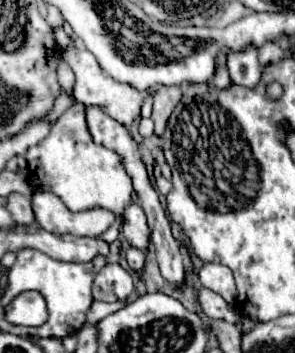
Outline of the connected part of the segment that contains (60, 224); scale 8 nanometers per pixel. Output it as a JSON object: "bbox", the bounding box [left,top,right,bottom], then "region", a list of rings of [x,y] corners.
{"bbox":[32,191,116,237],"region":[[[36,191],[32,195],[32,207],[36,213],[36,223],[50,233],[70,233],[78,237],[98,237],[102,235],[116,219],[108,209],[88,209],[74,213],[70,211],[60,197],[46,191]]]}

